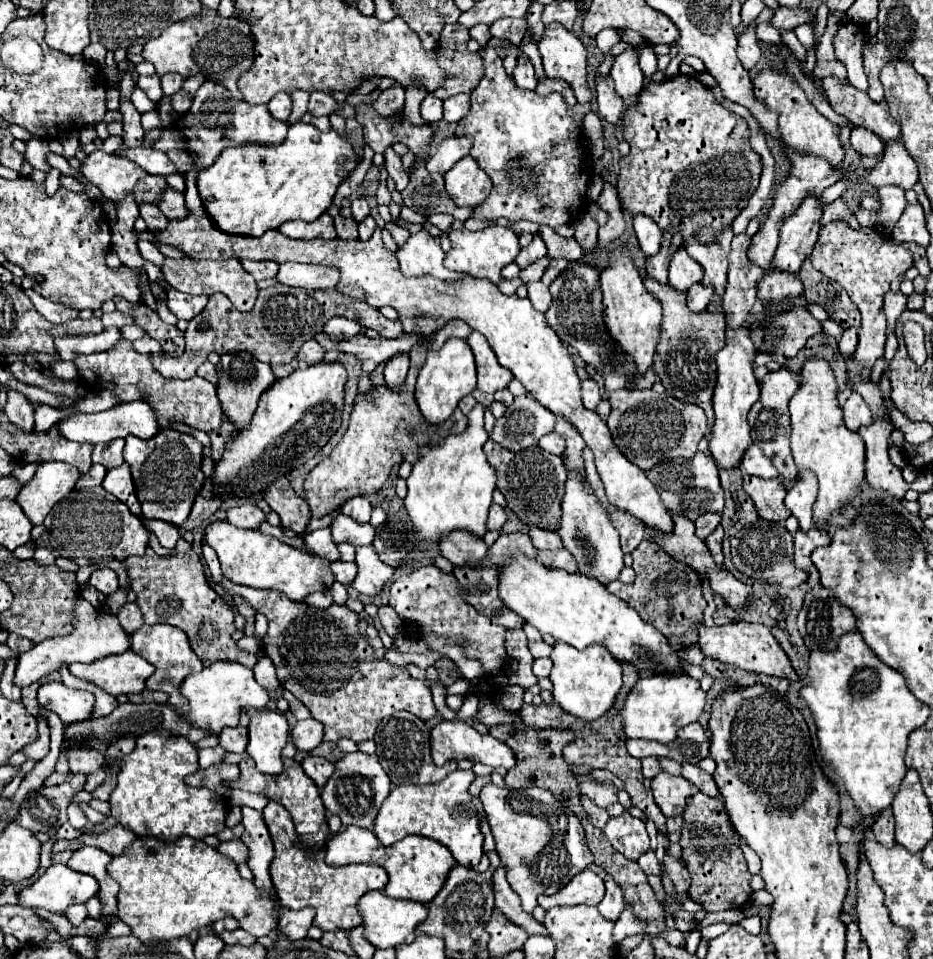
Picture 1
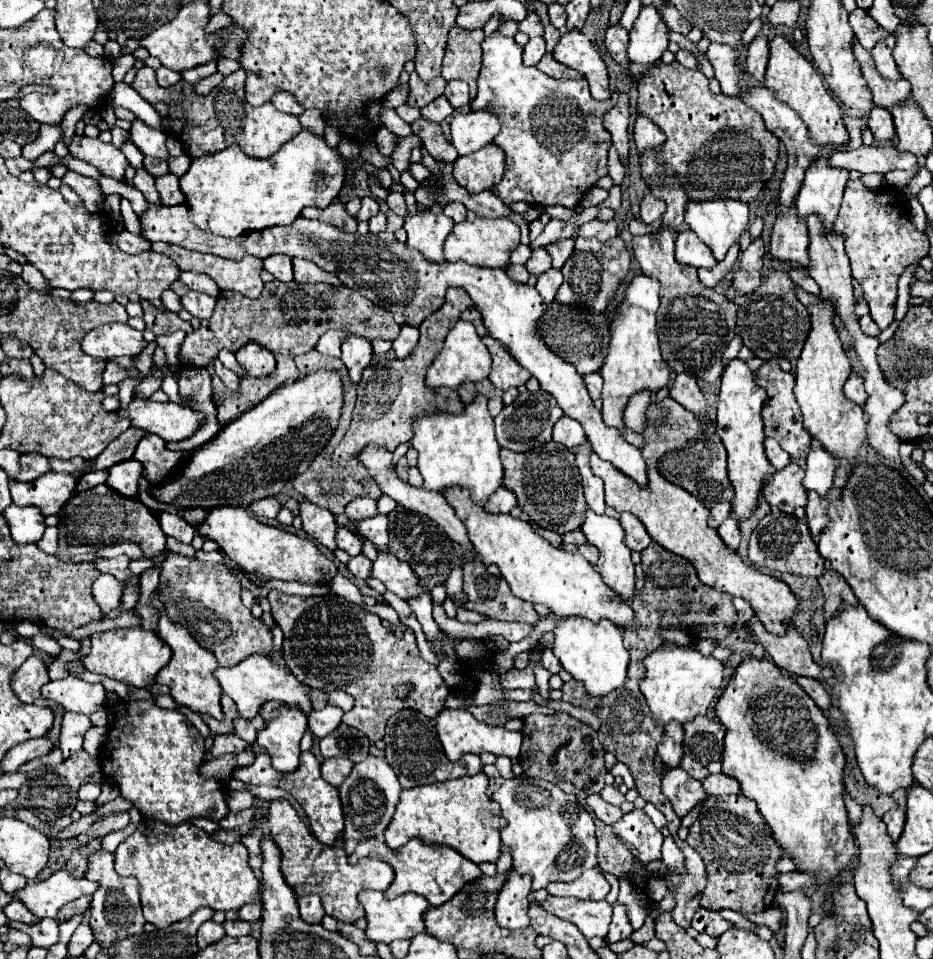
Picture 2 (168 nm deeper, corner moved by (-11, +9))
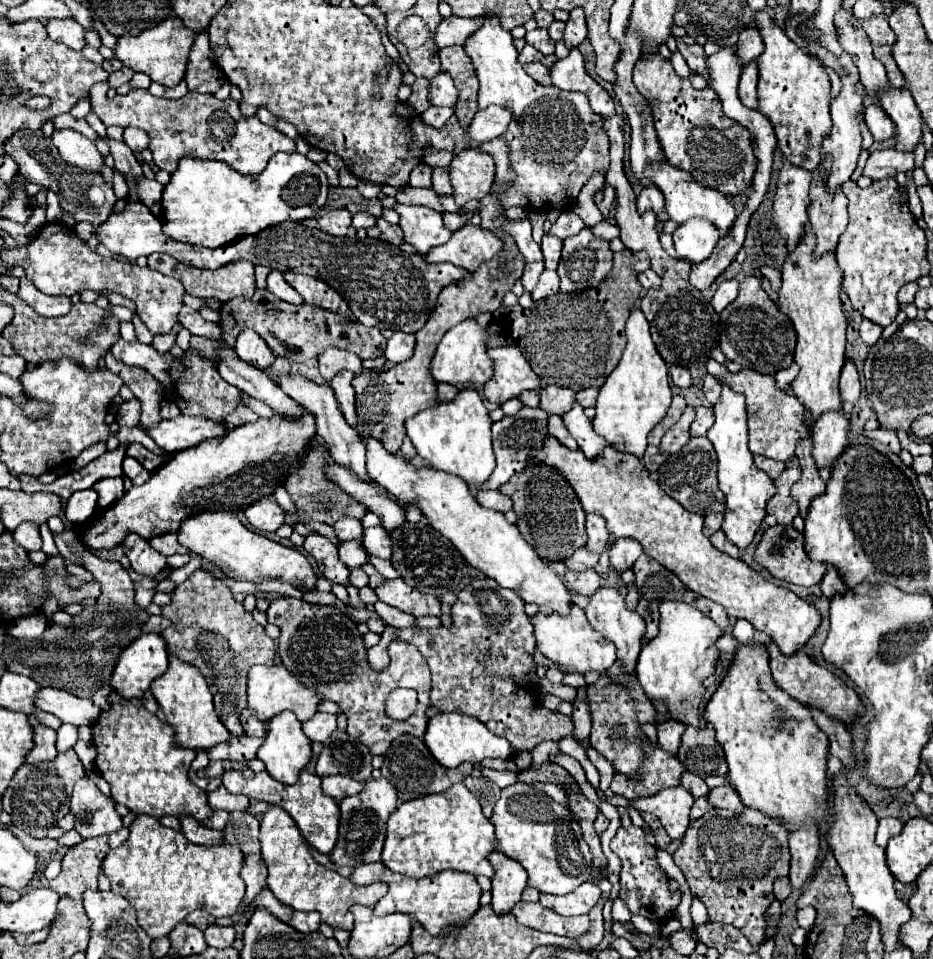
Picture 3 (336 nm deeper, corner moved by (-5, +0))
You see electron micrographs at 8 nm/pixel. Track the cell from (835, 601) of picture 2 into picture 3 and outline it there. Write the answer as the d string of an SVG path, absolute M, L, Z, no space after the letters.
M828 567L826 575L824 575L822 583L820 583L820 589L822 589L822 595L824 595L824 597L832 599L836 593L840 593L840 595L842 595L842 593L844 593L844 589L846 589L846 585L844 585L844 581L840 579L840 573L838 573L836 569Z

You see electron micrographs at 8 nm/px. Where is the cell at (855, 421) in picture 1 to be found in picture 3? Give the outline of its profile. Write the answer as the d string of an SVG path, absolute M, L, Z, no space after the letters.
M846 361L846 365L842 367L840 395L842 395L842 401L848 405L854 405L860 399L860 379L852 361Z

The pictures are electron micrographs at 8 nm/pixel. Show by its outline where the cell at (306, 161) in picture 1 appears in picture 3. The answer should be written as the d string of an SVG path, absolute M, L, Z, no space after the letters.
M276 153L268 167L260 175L242 175L234 169L228 169L222 161L202 161L202 159L180 159L178 169L172 173L170 183L162 193L164 209L164 233L176 241L200 245L200 247L222 247L240 237L256 235L270 225L284 221L302 221L316 217L318 211L326 205L328 197L328 179L324 171L302 153Z

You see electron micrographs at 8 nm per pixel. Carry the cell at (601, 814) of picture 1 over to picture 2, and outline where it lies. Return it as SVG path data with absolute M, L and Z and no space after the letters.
M598 794L588 796L586 804L596 814L596 818L602 820L604 824L614 824L614 822L618 822L622 818L622 810L618 806L612 806L612 804L604 802L602 796L598 796Z

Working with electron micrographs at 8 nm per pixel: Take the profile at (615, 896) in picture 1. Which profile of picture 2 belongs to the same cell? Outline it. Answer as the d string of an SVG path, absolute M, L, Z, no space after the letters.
M622 904L614 906L614 916L612 916L612 924L610 924L610 932L606 936L606 942L620 942L624 938L630 938L630 934L634 932L634 928L630 926L630 920L626 916L626 910Z

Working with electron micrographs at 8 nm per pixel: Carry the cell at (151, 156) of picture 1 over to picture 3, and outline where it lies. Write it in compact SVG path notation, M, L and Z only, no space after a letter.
M126 127L124 129L124 143L132 151L140 153L140 151L144 151L144 149L150 147L150 135L144 129L138 129L138 127Z

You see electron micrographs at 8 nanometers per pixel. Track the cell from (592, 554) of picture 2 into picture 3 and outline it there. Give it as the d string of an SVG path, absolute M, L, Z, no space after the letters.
M568 569L564 575L564 581L578 593L578 595L592 595L596 591L596 587L600 585L600 579L596 575L594 569L588 571L572 571Z

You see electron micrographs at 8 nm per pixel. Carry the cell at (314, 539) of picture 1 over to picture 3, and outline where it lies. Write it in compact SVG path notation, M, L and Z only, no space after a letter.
M356 539L356 541L346 541L338 547L338 553L340 553L340 561L348 567L348 569L354 569L354 567L360 567L366 563L366 551L362 549L362 541Z

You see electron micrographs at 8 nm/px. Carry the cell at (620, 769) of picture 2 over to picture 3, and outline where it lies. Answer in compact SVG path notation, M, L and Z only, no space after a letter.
M682 785L674 789L662 789L654 797L642 797L638 801L630 801L634 809L654 813L672 839L680 839L686 833L692 803L694 803L692 793L686 791Z

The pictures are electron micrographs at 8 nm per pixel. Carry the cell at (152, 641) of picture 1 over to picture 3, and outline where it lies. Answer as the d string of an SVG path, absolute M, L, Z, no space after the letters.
M170 653L168 671L152 681L150 691L156 697L160 709L166 713L166 721L174 727L178 745L184 745L188 749L210 749L216 743L224 743L230 739L228 729L222 725L214 711L208 681L202 677L202 673L198 673L198 669L194 669L194 665L186 665Z

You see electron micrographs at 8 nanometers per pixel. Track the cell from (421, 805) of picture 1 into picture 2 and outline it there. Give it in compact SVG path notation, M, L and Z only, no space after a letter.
M484 772L456 778L450 782L434 782L402 790L396 814L384 832L388 848L396 850L408 840L418 838L424 844L442 844L454 848L474 864L496 862L502 848L500 830L504 828L506 820L500 812L500 804L492 802L486 790L488 776Z

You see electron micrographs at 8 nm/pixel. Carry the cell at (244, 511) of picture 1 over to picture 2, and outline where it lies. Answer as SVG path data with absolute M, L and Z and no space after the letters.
M264 498L264 500L256 500L250 504L250 510L256 518L268 518L268 520L274 520L280 508L282 504L276 498Z

